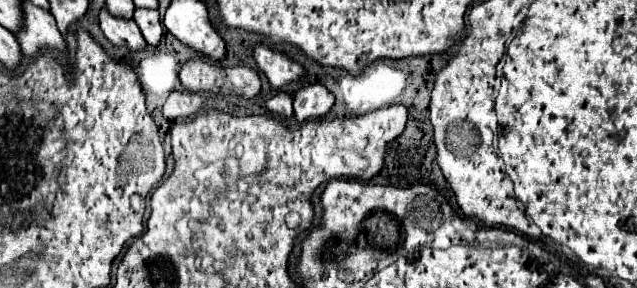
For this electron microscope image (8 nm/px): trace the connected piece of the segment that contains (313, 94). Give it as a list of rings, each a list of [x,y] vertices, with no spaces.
[[[320,83],[306,85],[294,95],[294,117],[298,123],[324,117],[334,105],[334,95]]]

